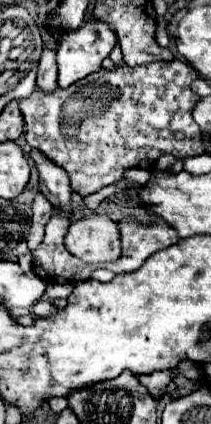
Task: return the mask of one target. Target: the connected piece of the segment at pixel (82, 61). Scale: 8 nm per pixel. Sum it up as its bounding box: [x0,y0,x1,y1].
[58,21,118,87]

